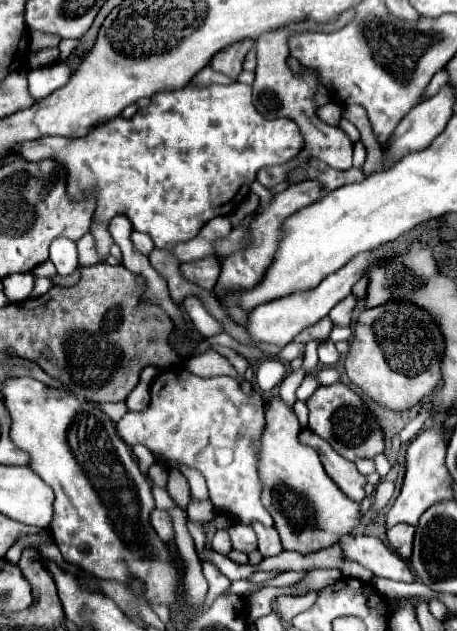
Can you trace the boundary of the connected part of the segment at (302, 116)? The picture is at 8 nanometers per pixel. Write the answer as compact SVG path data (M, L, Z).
M289 24L285 28L279 28L275 32L267 32L263 34L257 42L255 42L255 52L257 52L257 68L255 68L255 82L253 82L253 104L255 108L265 116L265 118L291 118L297 122L297 126L301 128L301 134L305 136L305 150L299 156L299 162L287 162L283 166L271 166L271 168L263 168L257 174L257 182L263 184L265 188L273 188L281 182L287 180L287 174L309 162L309 160L321 160L325 164L329 164L335 170L347 170L351 168L351 150L353 150L353 142L349 140L349 136L337 128L337 126L329 126L323 120L319 120L317 116L317 102L315 102L315 92L319 90L321 82L319 76L309 70L309 68L301 68L299 74L291 72L287 66L287 58L289 58L289 46L287 46L287 38L291 34L297 32L305 32L305 30L321 30L321 26L317 24Z

